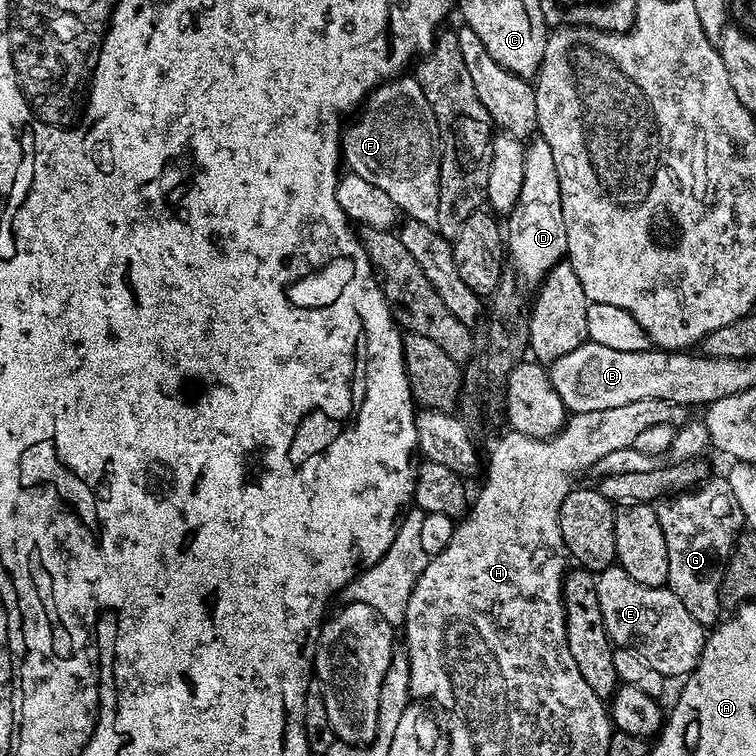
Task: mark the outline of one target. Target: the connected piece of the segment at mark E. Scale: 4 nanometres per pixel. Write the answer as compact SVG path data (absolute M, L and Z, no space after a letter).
M611 566L596 576L596 589L598 590L598 606L602 606L602 622L608 631L608 639L617 649L627 649L649 664L665 678L671 676L687 677L700 663L700 655L704 653L704 641L706 639L705 625L700 624L678 602L676 595L667 586L655 588L636 582L623 568Z

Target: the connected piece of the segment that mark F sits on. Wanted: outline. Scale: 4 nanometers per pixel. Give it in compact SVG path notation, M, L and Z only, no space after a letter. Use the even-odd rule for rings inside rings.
M401 74L380 84L364 101L356 118L342 132L342 158L347 171L390 194L407 219L435 228L442 147L440 127L415 75Z

